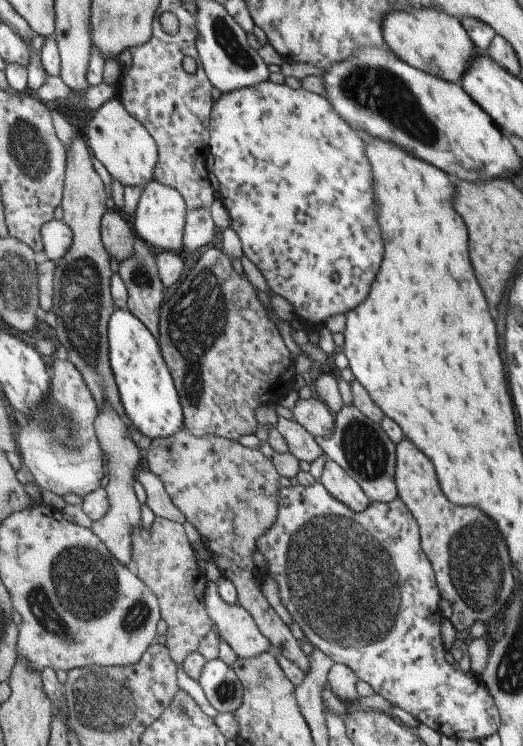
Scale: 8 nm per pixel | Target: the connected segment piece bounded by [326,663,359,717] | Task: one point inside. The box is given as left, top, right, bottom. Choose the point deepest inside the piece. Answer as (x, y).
(340, 680)

